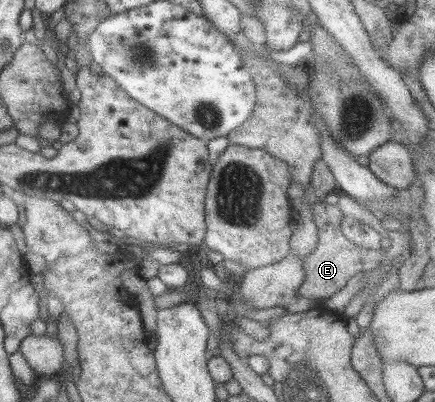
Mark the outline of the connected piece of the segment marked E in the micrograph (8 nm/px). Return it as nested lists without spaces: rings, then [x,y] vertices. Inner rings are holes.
[[[316,202],[312,206],[313,220],[318,228],[319,241],[315,250],[304,259],[305,280],[298,288],[298,294],[314,300],[327,299],[340,291],[352,276],[376,269],[381,260],[390,256],[390,251],[375,251],[361,248],[349,240],[340,229],[344,218],[339,205]]]

